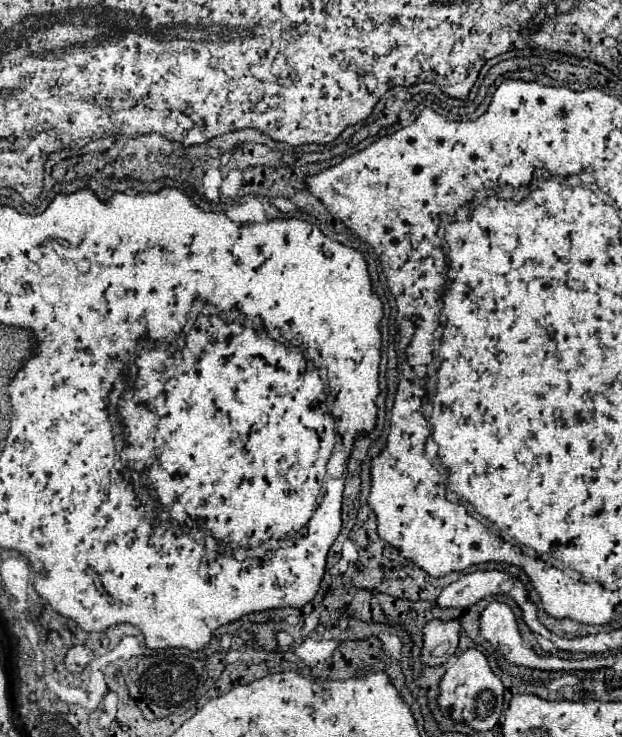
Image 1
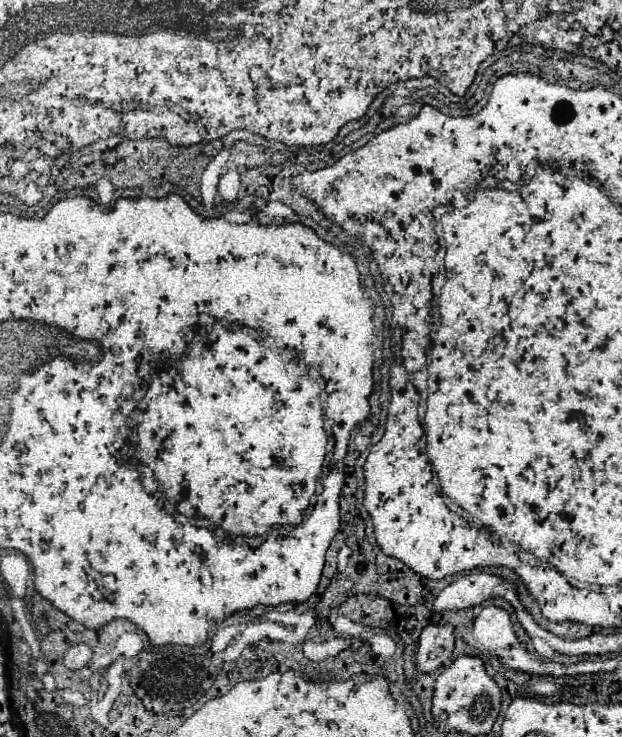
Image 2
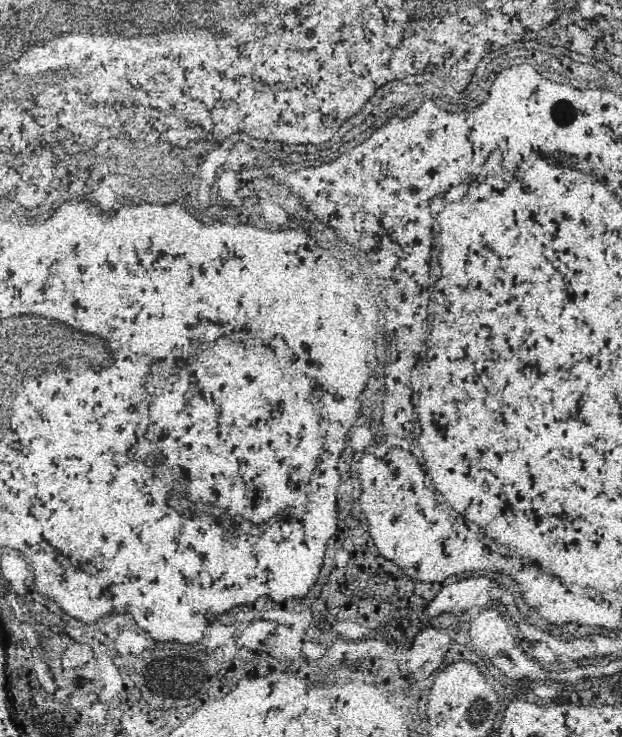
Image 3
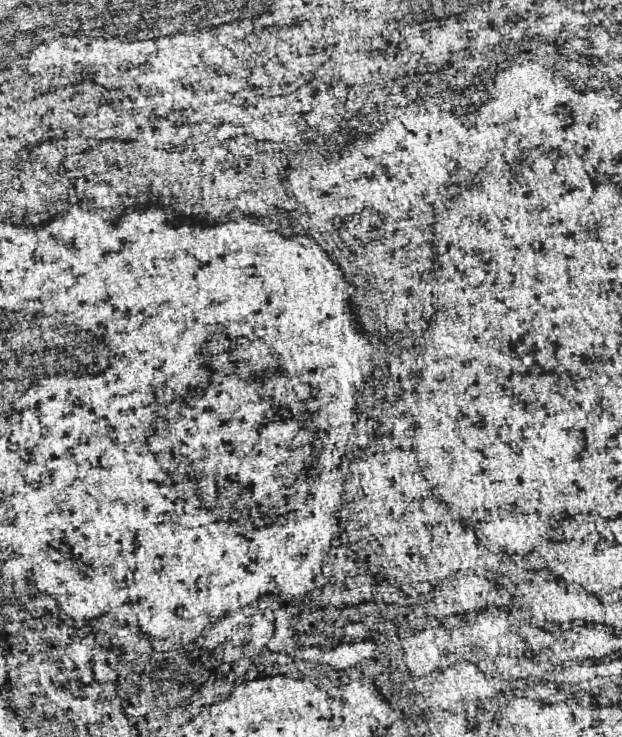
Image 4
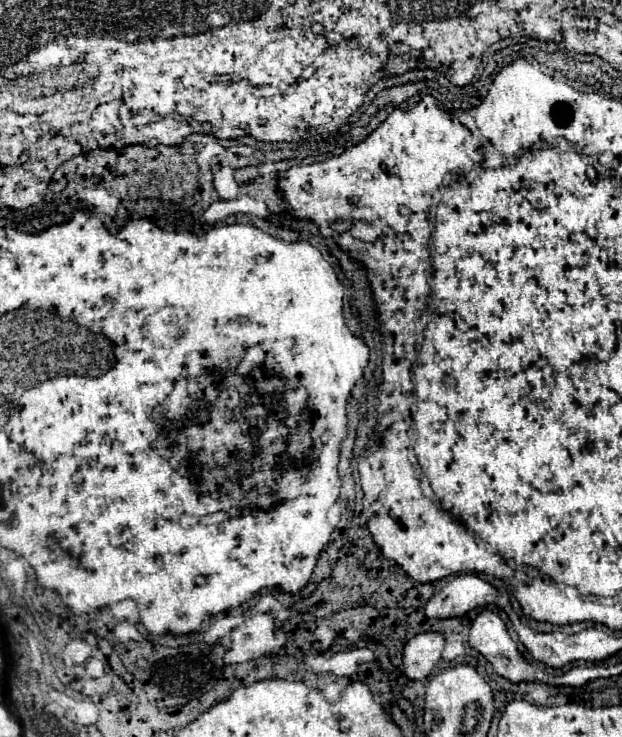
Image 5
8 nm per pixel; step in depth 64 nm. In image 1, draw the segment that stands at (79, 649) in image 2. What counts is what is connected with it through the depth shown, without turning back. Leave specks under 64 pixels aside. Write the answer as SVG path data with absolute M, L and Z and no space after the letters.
M72 646L64 658L64 666L70 672L82 672L84 666L92 660L92 650L86 646Z

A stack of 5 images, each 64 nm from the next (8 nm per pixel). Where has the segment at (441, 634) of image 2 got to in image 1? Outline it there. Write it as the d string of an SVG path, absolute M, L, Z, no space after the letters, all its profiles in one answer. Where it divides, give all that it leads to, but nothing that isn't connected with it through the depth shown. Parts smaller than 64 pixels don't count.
M432 620L424 626L422 662L426 666L442 666L458 648L458 620Z

